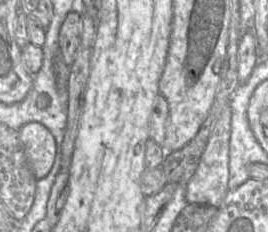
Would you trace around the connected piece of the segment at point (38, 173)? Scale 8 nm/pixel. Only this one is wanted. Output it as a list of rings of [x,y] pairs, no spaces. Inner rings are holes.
[[[36,121],[23,125],[19,135],[35,177],[45,177],[55,161],[57,148],[54,136],[46,126]]]

